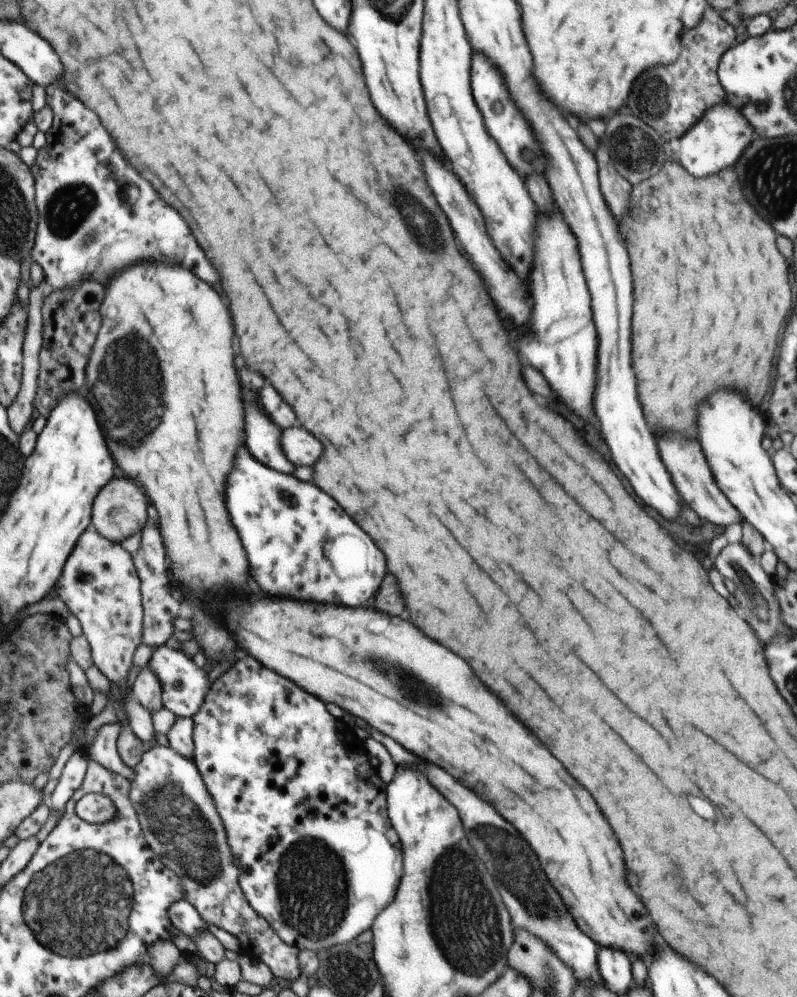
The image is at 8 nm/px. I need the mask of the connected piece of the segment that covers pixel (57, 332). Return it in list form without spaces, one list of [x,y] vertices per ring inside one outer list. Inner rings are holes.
[[[86,280],[78,288],[53,289],[42,300],[42,350],[40,350],[40,371],[34,408],[48,419],[58,400],[74,390],[86,386],[86,366],[92,353],[96,334],[100,331],[100,306],[104,300],[104,285],[96,280]]]

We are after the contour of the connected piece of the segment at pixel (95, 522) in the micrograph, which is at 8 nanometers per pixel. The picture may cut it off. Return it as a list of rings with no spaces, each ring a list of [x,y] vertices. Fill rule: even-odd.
[[[116,478],[116,482],[112,480],[112,483],[109,483],[103,490],[104,492],[101,491],[96,499],[96,508],[92,508],[91,528],[106,540],[122,543],[132,534],[136,534],[138,530],[142,530],[142,526],[146,524],[148,520],[146,518],[146,508],[148,508],[146,496],[140,490],[140,486],[136,486],[128,478]]]

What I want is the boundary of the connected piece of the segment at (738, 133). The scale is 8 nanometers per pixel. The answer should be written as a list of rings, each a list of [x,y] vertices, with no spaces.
[[[730,103],[716,104],[704,112],[700,122],[694,124],[680,139],[680,166],[694,176],[712,176],[724,168],[736,164],[738,156],[750,146],[752,142],[752,126],[744,120],[744,116],[737,108],[732,108]]]

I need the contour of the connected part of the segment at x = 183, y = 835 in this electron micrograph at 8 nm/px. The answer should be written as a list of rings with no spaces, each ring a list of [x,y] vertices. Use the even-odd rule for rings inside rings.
[[[156,745],[143,754],[134,768],[131,784],[132,804],[147,844],[163,864],[178,872],[184,882],[184,899],[198,910],[206,924],[214,924],[236,937],[242,953],[263,961],[274,977],[296,981],[302,974],[298,949],[285,944],[244,897],[226,829],[195,762],[180,756],[170,746]]]

